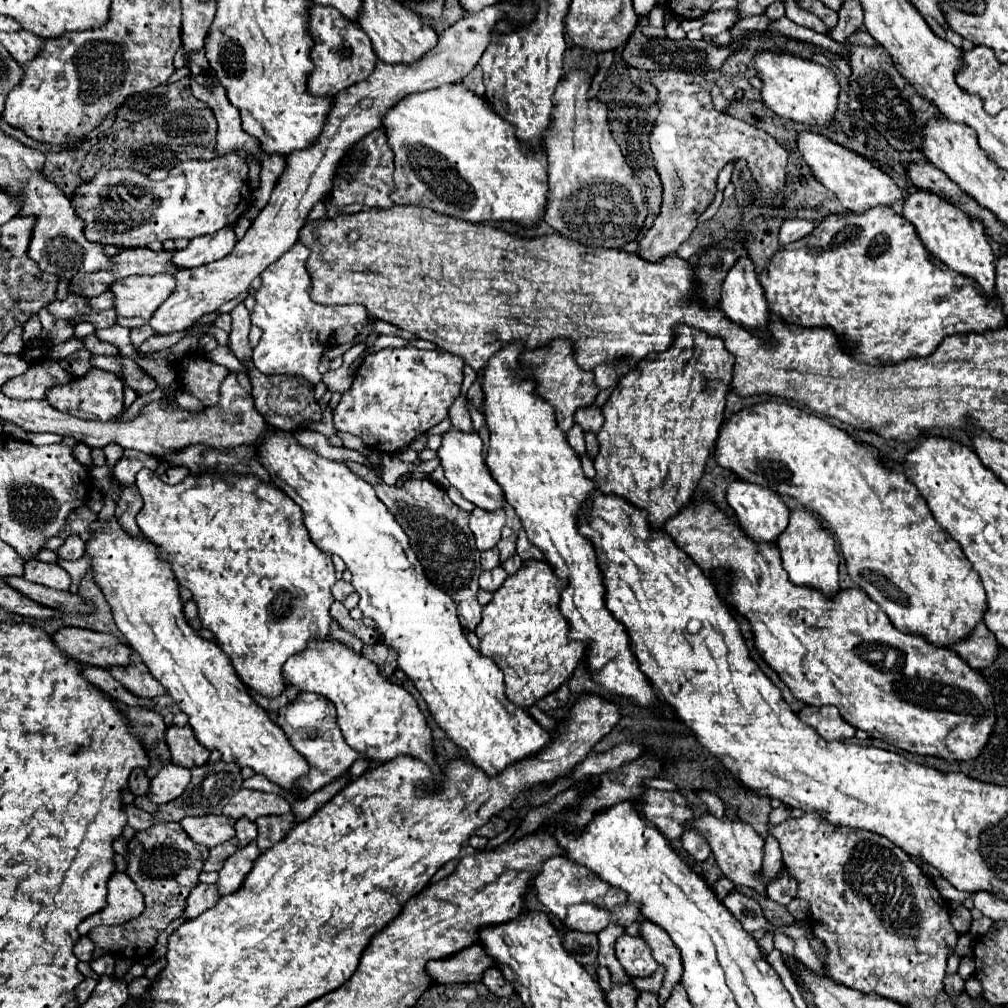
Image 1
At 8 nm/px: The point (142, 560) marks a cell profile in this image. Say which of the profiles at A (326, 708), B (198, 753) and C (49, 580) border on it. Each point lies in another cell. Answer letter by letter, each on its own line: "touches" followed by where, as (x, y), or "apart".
A: touches (296, 751)
B: touches (197, 739)
C: apart

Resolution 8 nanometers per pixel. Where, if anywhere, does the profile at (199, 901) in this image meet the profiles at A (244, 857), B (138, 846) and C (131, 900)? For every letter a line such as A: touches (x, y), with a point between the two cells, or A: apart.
A: touches (217, 889)
B: touches (186, 898)
C: apart

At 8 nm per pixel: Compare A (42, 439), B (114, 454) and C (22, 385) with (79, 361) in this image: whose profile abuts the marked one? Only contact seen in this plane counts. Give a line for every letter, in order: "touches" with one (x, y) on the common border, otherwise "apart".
A: apart
B: apart
C: touches (66, 369)

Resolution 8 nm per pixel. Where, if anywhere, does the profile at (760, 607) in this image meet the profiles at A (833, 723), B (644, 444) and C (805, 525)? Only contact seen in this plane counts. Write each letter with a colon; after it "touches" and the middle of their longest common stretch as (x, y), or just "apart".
A: touches (838, 711)
B: touches (678, 513)
C: touches (801, 584)

